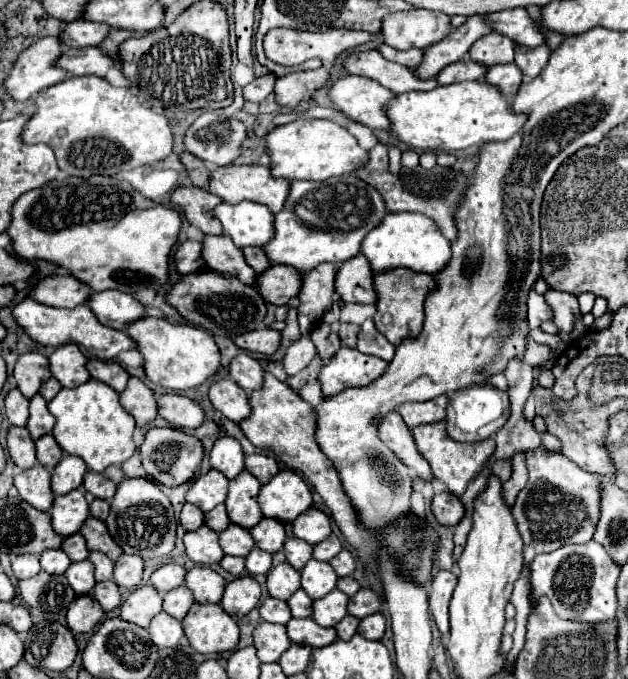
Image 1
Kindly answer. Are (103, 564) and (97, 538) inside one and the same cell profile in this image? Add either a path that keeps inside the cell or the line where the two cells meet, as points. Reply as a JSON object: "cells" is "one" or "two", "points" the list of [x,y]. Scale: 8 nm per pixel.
{"cells":"two","points":[[90,551],[104,552],[104,554],[106,554],[106,556],[108,556],[108,558],[110,558],[110,560],[113,560],[115,563]]}

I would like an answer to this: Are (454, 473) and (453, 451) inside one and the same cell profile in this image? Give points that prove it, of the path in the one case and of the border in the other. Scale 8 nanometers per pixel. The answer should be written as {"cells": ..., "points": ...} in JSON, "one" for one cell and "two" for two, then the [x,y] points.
{"cells":"one","points":[[453,462]]}

